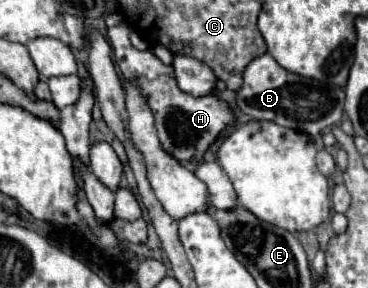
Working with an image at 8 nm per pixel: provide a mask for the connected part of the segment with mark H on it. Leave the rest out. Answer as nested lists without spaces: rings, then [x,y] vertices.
[[[126,23],[108,29],[108,41],[114,49],[114,61],[126,79],[136,79],[140,83],[142,93],[148,99],[150,109],[156,117],[156,129],[162,147],[178,161],[188,161],[188,159],[202,161],[204,151],[214,143],[220,131],[234,121],[230,107],[214,95],[192,97],[180,91],[172,75],[172,67],[164,65],[152,51],[138,51],[136,47],[132,47],[128,35],[130,35],[130,27]]]

